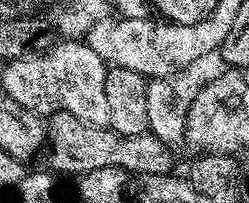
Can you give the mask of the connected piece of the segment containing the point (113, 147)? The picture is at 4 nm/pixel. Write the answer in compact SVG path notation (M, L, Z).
M53 113L46 121L47 168L53 174L72 173L79 175L86 171L98 171L102 167L118 167L129 175L155 174L156 157L166 153L166 147L153 133L139 133L123 137L112 129L98 125L88 125L69 113Z

